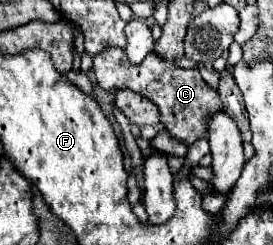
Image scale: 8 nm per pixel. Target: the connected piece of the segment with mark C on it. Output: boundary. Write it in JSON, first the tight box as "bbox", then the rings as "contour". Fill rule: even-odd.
{"bbox":[94,48,220,146],"contour":[[[108,48],[94,56],[94,72],[98,86],[104,90],[132,90],[142,96],[146,96],[150,102],[154,102],[160,110],[160,122],[170,132],[170,136],[186,146],[192,146],[196,140],[206,136],[204,128],[204,116],[220,112],[220,96],[218,92],[210,90],[206,82],[200,76],[198,66],[196,68],[178,68],[172,62],[164,62],[158,54],[148,54],[144,62],[138,66],[128,62],[128,56],[122,48]]]}

